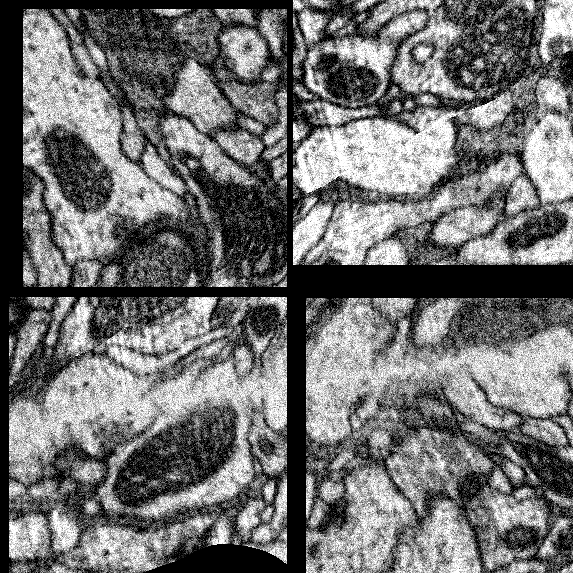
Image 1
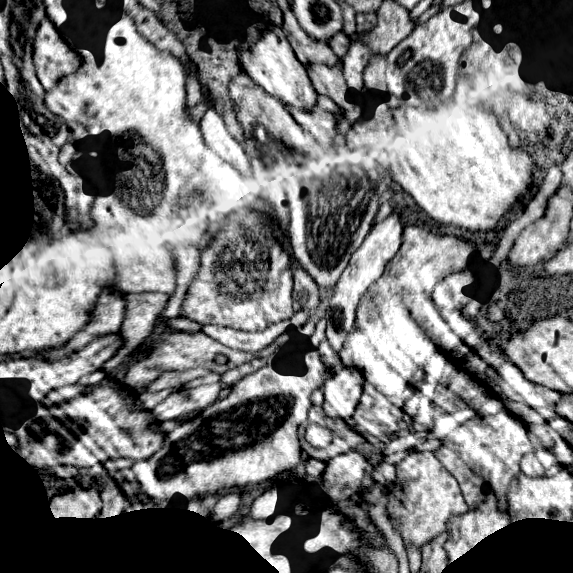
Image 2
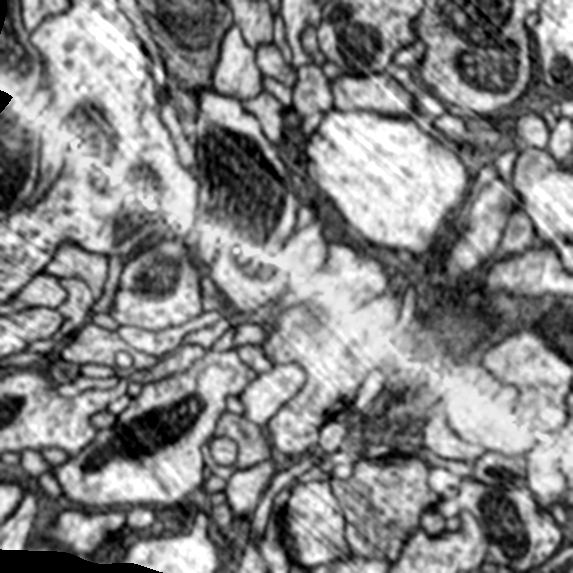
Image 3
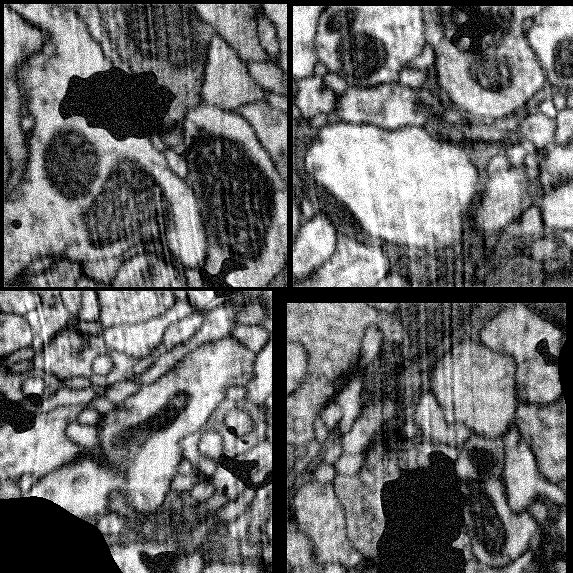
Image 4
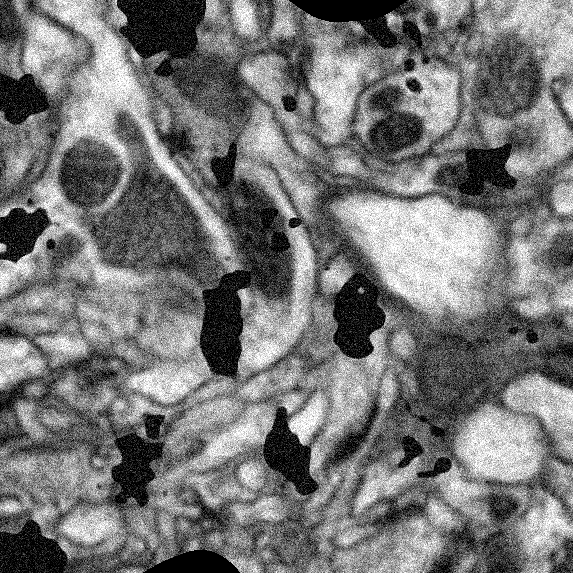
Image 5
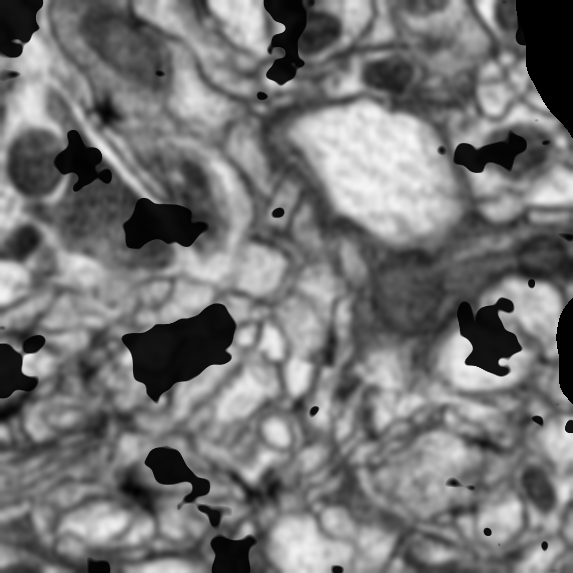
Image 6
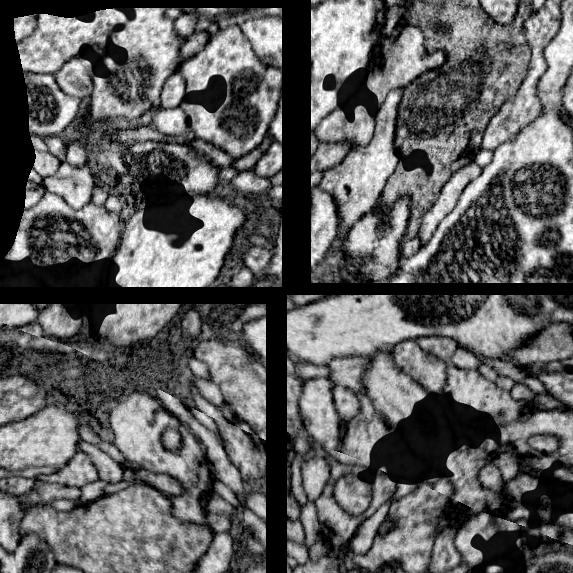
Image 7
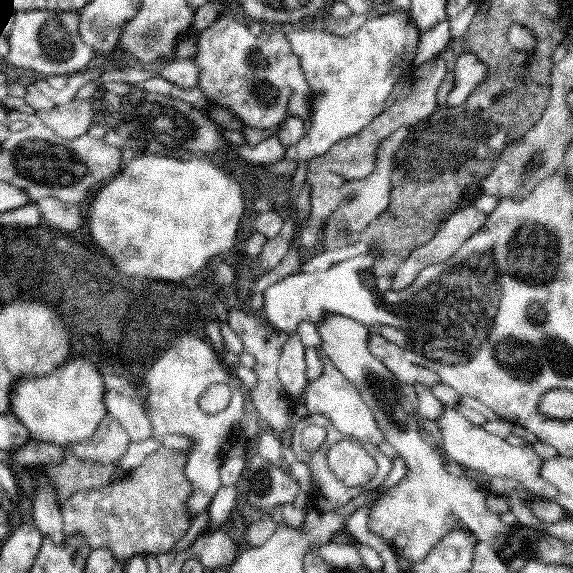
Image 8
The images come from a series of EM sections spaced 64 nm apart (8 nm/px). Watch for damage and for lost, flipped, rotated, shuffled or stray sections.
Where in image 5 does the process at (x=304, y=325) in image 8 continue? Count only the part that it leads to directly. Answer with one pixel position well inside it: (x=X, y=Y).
(x=288, y=374)

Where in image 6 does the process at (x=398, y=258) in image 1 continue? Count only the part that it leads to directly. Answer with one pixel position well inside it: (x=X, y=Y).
(x=351, y=260)

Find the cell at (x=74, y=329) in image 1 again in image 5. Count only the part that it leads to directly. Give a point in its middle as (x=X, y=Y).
(x=174, y=334)

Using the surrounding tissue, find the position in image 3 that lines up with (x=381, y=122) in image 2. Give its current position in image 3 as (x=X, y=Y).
(x=313, y=90)

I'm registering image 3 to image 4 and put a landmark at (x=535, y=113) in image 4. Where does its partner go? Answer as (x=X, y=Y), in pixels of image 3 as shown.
(x=532, y=112)

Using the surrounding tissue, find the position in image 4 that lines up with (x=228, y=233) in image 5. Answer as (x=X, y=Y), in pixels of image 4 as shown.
(x=200, y=207)

